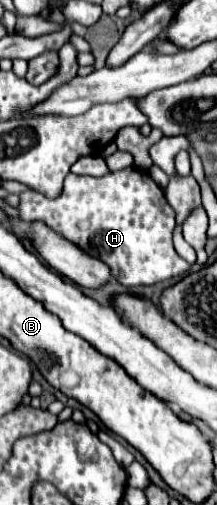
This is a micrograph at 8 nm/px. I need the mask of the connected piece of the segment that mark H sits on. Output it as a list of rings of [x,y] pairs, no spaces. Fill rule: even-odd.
[[[137,166],[109,172],[101,178],[69,174],[57,200],[25,190],[19,194],[17,210],[19,220],[43,222],[83,252],[89,252],[89,256],[103,260],[123,286],[153,286],[183,278],[191,270],[191,264],[175,252],[171,242],[175,210],[153,178]]]

